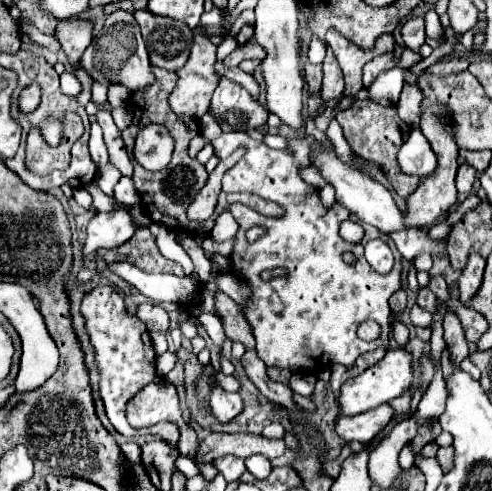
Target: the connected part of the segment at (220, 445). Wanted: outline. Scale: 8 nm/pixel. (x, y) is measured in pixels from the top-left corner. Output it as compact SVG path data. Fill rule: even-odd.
M210 432L206 438L200 440L194 462L204 464L204 462L212 462L226 454L238 456L242 460L254 454L262 454L268 460L272 460L272 458L282 456L284 452L286 452L284 440L266 440L254 434L214 434Z

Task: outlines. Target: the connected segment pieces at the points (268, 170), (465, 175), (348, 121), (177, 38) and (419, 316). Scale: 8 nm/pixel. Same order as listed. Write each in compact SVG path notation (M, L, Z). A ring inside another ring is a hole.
M226 132L212 140L212 146L214 154L232 154L240 146L246 148L244 158L224 174L224 192L252 192L284 208L284 214L274 218L262 216L240 202L230 206L232 216L240 224L230 260L234 274L238 274L254 292L244 308L244 314L252 326L258 356L266 366L278 366L286 370L298 368L302 372L318 374L332 362L352 366L364 352L370 352L378 346L388 346L392 314L388 298L400 288L402 256L394 248L394 242L370 224L360 224L364 228L364 238L358 244L350 244L340 238L340 222L354 220L352 214L342 210L338 204L334 204L330 210L324 210L319 189L308 186L298 174L298 168L310 166L310 138L312 136L292 138L292 154L286 150L272 150L266 144L250 138L246 132ZM252 226L266 228L266 234L254 244L250 244L244 236ZM374 238L384 240L396 258L394 268L384 276L374 272L364 258L364 244ZM342 252L352 252L356 256L356 264L344 264ZM278 266L286 266L288 276L272 278L268 282L260 278L262 270ZM364 320L376 320L382 326L378 340L364 342L356 336L356 328Z
M460 164L458 166L458 174L456 174L456 188L462 194L468 194L474 186L476 180L476 170L470 164Z
M354 100L354 104L352 104L350 108L340 110L340 112L336 114L336 120L340 122L342 132L344 132L344 138L346 138L348 146L352 148L352 152L354 152L358 158L362 158L364 162L376 164L376 166L384 172L384 176L388 178L388 182L392 184L392 188L396 190L398 196L408 198L408 196L418 188L420 178L402 174L402 172L398 170L396 154L398 154L402 142L406 140L410 126L404 124L404 122L398 118L398 112L396 112L394 106L380 106L380 104L372 102L372 100Z
M136 10L134 18L142 28L142 38L154 66L178 70L178 66L186 64L192 30L184 22L174 22L172 18L154 18L154 14L148 10Z
M415 304L410 309L409 315L410 315L410 319L411 319L412 323L415 326L430 328L432 325L432 322L433 322L432 314L421 309L417 304Z

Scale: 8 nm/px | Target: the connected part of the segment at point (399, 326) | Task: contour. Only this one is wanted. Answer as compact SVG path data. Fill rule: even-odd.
M394 322L392 336L394 336L394 340L396 340L396 344L400 348L406 348L406 344L408 344L408 328L402 322Z

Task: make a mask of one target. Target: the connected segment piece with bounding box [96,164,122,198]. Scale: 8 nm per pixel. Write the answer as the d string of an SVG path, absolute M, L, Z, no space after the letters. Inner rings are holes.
M106 164L106 166L100 166L100 168L98 168L98 178L96 178L96 182L98 182L98 186L104 190L104 194L108 194L110 198L114 198L114 186L116 186L116 182L120 180L120 176L122 176L122 174L118 174L118 170L114 170L114 166Z

